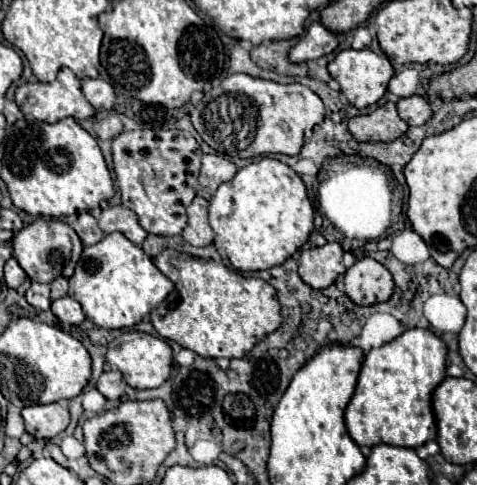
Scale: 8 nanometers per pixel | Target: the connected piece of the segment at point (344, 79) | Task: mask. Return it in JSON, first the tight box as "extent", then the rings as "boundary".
{"extent":[329,49,393,107],"boundary":[[[343,49],[329,61],[329,73],[341,85],[343,95],[353,107],[369,107],[385,95],[387,83],[393,77],[393,67],[385,55],[377,55],[371,49]]]}

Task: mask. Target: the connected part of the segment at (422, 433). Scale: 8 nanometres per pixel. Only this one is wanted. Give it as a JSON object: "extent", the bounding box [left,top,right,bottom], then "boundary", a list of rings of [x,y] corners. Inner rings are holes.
{"extent":[345,329,447,447],"boundary":[[[407,329],[403,335],[399,335],[397,339],[371,349],[365,353],[363,359],[363,367],[357,379],[357,387],[355,393],[351,397],[351,401],[347,403],[345,409],[345,425],[353,437],[353,441],[357,445],[379,445],[379,443],[387,443],[387,445],[401,445],[401,447],[421,447],[423,443],[431,441],[437,437],[437,423],[435,423],[435,415],[433,415],[433,391],[435,387],[445,379],[445,365],[447,361],[447,347],[445,343],[429,329]]]}

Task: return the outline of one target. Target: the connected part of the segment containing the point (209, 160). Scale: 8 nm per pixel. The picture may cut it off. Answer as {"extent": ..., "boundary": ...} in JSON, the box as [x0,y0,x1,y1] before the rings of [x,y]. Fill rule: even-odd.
{"extent":[197,155,237,199],"boundary":[[[203,155],[197,195],[205,197],[205,199],[211,199],[213,193],[217,191],[217,187],[225,181],[231,181],[235,173],[237,173],[237,167],[227,157]]]}

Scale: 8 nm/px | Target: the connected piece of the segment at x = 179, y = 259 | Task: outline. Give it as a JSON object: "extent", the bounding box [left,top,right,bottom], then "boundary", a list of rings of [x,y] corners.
{"extent":[151,244,281,357],"boundary":[[[213,244],[197,249],[201,249],[201,256],[207,259],[197,259],[173,249],[165,249],[153,257],[159,271],[175,283],[175,291],[151,311],[151,323],[161,337],[201,357],[243,357],[281,325],[277,291],[259,277],[243,277],[235,269],[217,263],[221,256]]]}

